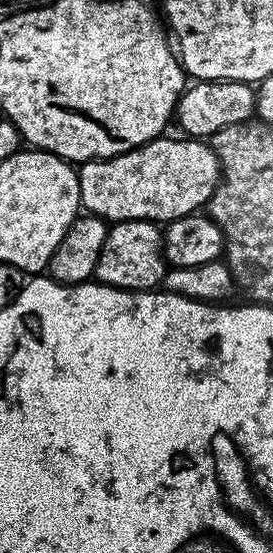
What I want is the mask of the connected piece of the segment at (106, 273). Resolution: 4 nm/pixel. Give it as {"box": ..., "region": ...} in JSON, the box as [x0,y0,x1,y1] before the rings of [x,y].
{"box":[94,220,168,290],"region":[[[124,220],[115,222],[106,231],[104,248],[100,248],[100,260],[96,260],[94,278],[105,286],[121,290],[153,290],[161,287],[168,263],[162,248],[163,227],[148,220]]]}

